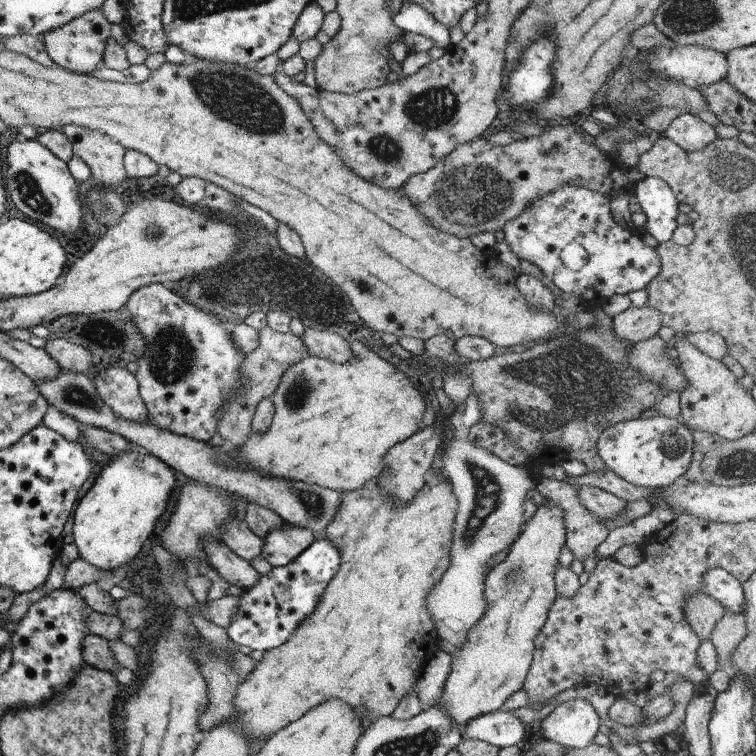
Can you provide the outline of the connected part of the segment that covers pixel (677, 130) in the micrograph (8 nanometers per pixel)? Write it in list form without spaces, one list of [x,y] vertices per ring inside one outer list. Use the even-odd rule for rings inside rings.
[[[690,113],[676,116],[663,135],[686,152],[704,150],[717,139],[712,125]]]

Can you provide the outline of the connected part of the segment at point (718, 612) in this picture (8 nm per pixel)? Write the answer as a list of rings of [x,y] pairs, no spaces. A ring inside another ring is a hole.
[[[705,591],[688,598],[684,606],[684,616],[701,641],[711,640],[714,627],[726,613],[724,606]]]

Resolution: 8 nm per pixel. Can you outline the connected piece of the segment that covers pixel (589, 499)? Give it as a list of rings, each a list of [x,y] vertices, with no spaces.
[[[578,487],[578,498],[584,504],[584,508],[588,508],[603,521],[616,518],[626,510],[626,501],[598,487]]]

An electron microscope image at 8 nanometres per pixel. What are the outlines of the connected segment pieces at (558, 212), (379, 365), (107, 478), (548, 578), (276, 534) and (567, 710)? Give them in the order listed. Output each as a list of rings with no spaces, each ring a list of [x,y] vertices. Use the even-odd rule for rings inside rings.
[[[562,184],[554,192],[532,200],[532,204],[528,204],[528,208],[520,212],[520,216],[510,220],[504,226],[504,238],[520,260],[526,260],[540,268],[544,276],[551,278],[562,292],[578,296],[586,306],[600,305],[616,294],[630,294],[630,292],[642,290],[655,276],[658,276],[661,269],[661,260],[656,249],[646,244],[637,235],[635,229],[628,230],[614,220],[612,210],[610,210],[610,201],[610,198],[602,196],[600,192],[571,184]],[[570,244],[580,244],[589,253],[588,262],[580,260],[582,262],[580,268],[578,266],[568,268],[561,260],[562,249]]]
[[[360,342],[349,345],[352,350],[365,350],[365,353],[358,358],[352,356],[344,364],[309,355],[283,372],[271,396],[275,411],[270,428],[264,434],[250,433],[242,446],[234,447],[236,458],[230,462],[232,468],[252,468],[262,476],[306,482],[341,493],[362,488],[368,480],[382,474],[388,450],[418,432],[426,402],[402,370]]]
[[[134,443],[130,450],[112,456],[95,479],[94,484],[80,500],[74,512],[73,536],[74,544],[78,547],[78,554],[88,564],[96,566],[98,570],[116,570],[131,564],[136,554],[142,550],[144,542],[153,535],[156,522],[166,512],[172,491],[176,487],[176,471],[160,458],[139,448]]]
[[[546,499],[546,504],[540,504],[532,518],[526,522],[520,538],[512,544],[505,560],[498,563],[486,577],[484,598],[488,608],[480,622],[468,632],[468,640],[451,652],[450,676],[444,684],[444,690],[438,695],[438,702],[431,706],[442,706],[448,716],[456,720],[456,724],[465,726],[469,720],[503,709],[506,699],[523,688],[532,666],[534,640],[546,624],[548,611],[556,600],[554,572],[559,563],[560,552],[566,545],[564,510],[556,502]]]
[[[289,523],[284,524],[282,528],[272,528],[263,539],[261,557],[273,567],[286,566],[300,556],[316,537],[310,529]]]
[[[578,698],[560,703],[540,721],[544,739],[558,742],[567,749],[586,748],[596,738],[600,727],[600,717],[592,704]]]

